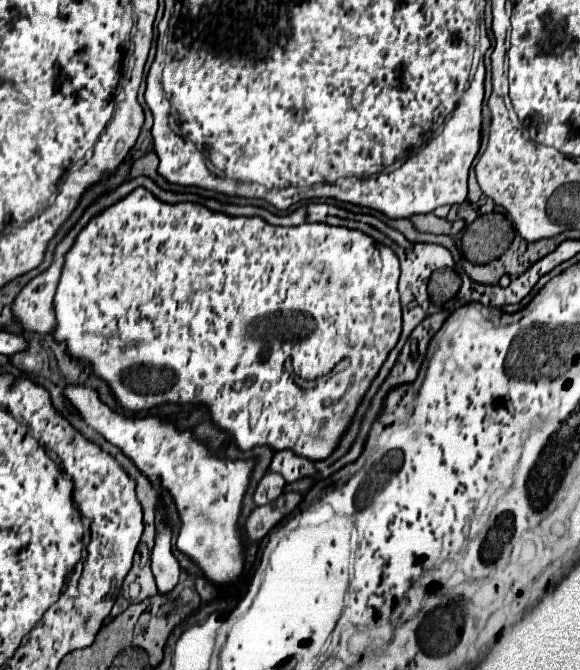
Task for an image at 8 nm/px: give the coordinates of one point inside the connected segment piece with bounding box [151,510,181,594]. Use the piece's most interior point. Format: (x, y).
(165, 569)

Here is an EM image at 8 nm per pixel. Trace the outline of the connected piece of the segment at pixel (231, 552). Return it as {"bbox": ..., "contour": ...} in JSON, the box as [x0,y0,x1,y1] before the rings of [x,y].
{"bbox":[63,384,255,586],"contour":[[[67,384],[63,396],[81,412],[85,424],[95,428],[109,444],[117,446],[133,460],[155,488],[165,488],[171,494],[181,520],[177,550],[201,566],[205,578],[215,586],[235,582],[245,562],[239,516],[255,460],[217,458],[209,452],[205,442],[193,438],[191,430],[178,430],[159,416],[126,418],[103,404],[95,388]]]}

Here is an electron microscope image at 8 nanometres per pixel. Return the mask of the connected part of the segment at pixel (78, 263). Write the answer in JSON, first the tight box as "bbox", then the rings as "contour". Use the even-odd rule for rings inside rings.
{"bbox":[53,188,402,462],"contour":[[[137,188],[127,198],[95,216],[77,236],[65,260],[59,292],[55,294],[57,330],[53,336],[57,342],[67,342],[67,350],[73,358],[87,360],[93,366],[95,376],[103,378],[115,392],[119,404],[131,412],[149,410],[167,402],[201,402],[209,406],[213,422],[221,430],[233,434],[241,450],[267,444],[273,450],[293,450],[295,454],[317,462],[329,458],[339,446],[343,434],[353,422],[357,406],[399,340],[402,331],[402,306],[397,292],[400,273],[400,261],[393,250],[377,244],[359,230],[327,224],[301,224],[293,228],[271,226],[261,218],[233,218],[191,202],[165,204],[153,198],[145,188]],[[327,430],[335,430],[331,442],[327,442]]]}

